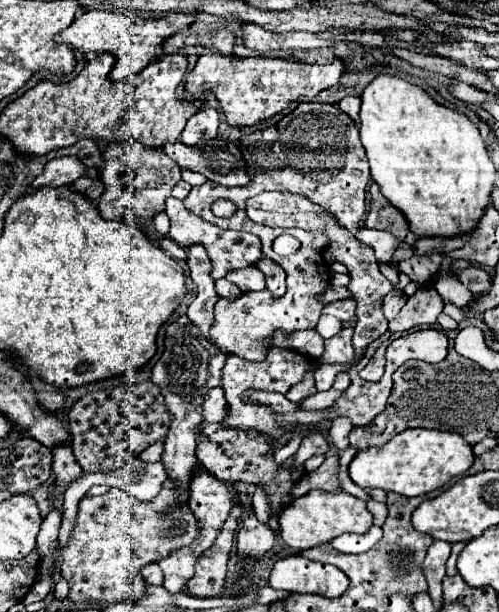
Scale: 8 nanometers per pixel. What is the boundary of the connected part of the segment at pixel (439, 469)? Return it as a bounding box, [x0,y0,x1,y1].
[349,429,473,495]

